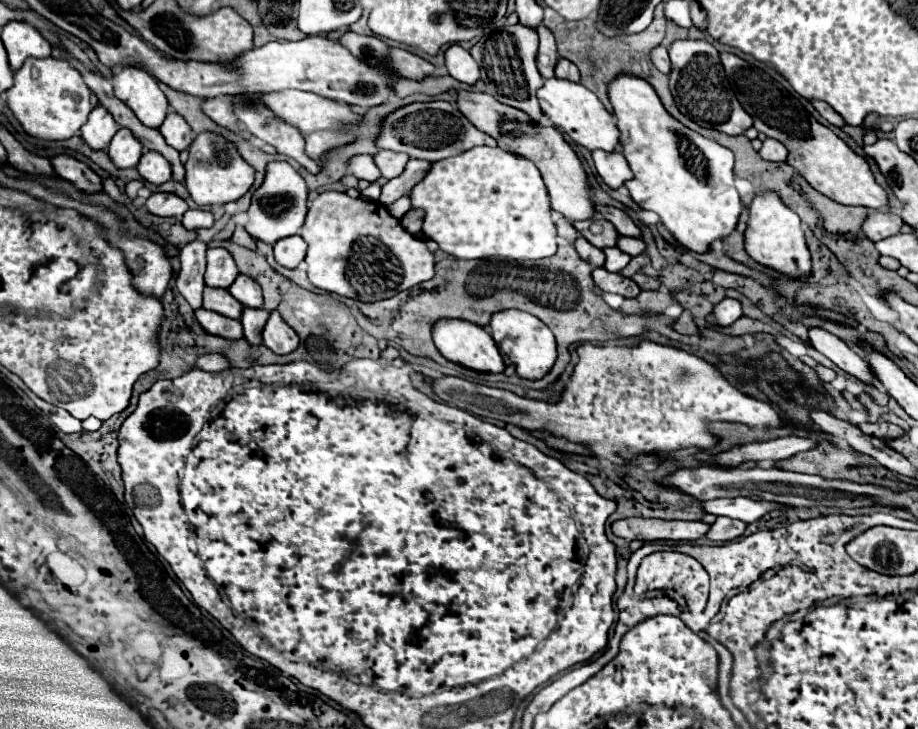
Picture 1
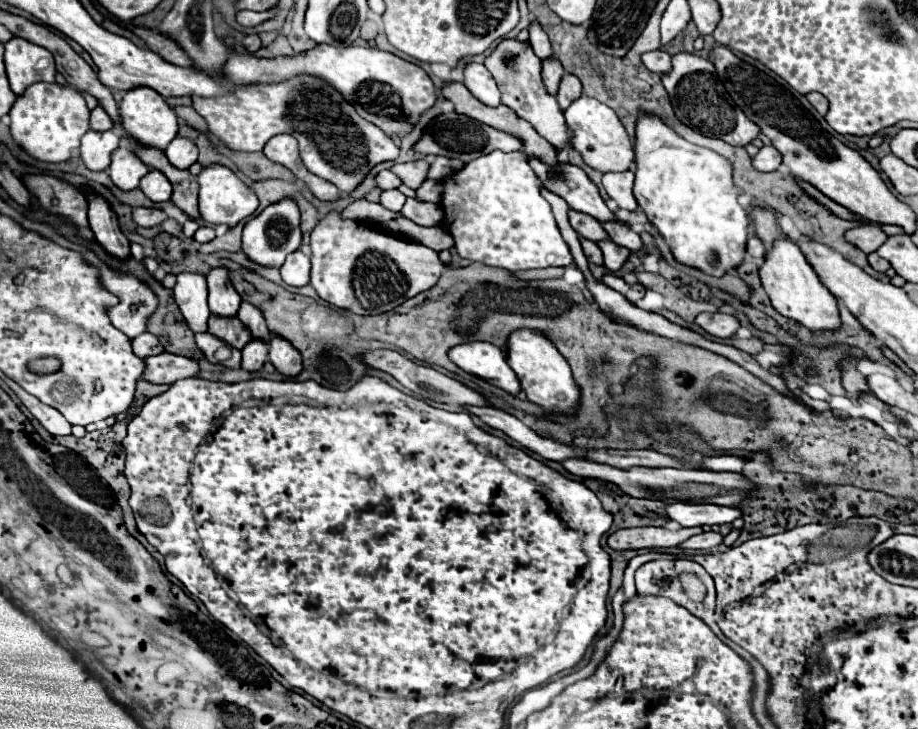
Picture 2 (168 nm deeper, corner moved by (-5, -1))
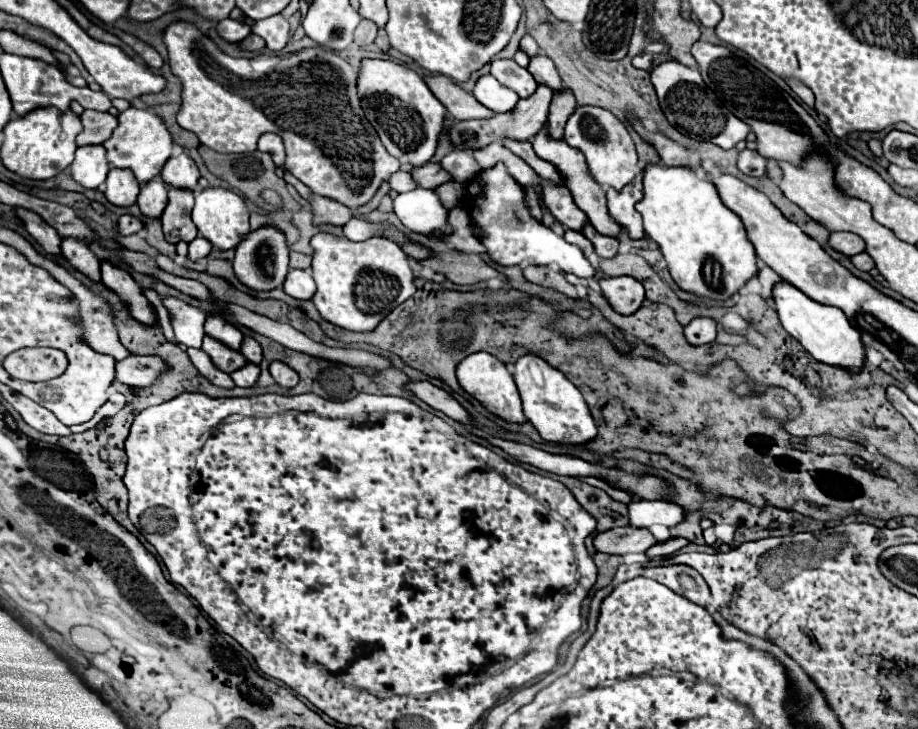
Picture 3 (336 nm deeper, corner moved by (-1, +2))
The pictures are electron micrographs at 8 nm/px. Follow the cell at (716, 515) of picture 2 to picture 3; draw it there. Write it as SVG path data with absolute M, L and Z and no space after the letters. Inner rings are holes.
M631 501L629 503L629 519L633 527L651 527L651 525L667 525L675 527L685 521L687 511L671 501Z

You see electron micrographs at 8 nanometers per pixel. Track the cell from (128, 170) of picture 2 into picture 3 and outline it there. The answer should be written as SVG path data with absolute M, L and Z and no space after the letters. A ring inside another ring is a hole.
M111 169L107 175L107 181L103 183L105 197L119 207L127 207L133 205L137 195L139 195L139 183L137 177L133 177L133 173L129 169Z

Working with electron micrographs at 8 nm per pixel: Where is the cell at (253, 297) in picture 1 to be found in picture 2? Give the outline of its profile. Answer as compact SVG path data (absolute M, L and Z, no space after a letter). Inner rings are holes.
M243 302L241 308L239 308L237 318L241 320L241 324L245 324L245 328L249 328L253 340L265 340L265 342L271 340L271 334L267 330L265 318L263 318L263 314L261 314L259 308L251 306L249 302Z

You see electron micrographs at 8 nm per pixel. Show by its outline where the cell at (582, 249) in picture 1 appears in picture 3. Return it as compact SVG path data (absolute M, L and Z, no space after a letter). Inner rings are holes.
M565 231L565 241L577 245L585 253L585 257L593 255L593 245L591 245L591 241L581 231Z

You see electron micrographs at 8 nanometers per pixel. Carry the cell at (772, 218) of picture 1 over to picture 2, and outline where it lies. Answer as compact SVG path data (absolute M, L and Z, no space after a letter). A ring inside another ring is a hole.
M787 238L777 240L777 244L767 252L765 262L759 270L763 288L773 304L773 308L801 326L805 326L811 332L833 332L841 328L841 318L839 318L839 306L833 296L829 296L827 288L821 286L819 278L813 274L813 268L801 254L801 250Z

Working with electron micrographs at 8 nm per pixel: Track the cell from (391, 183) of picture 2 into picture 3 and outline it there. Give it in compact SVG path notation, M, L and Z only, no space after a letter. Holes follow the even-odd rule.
M397 171L389 177L389 187L403 193L403 191L411 191L415 187L415 181L411 179L409 171Z

